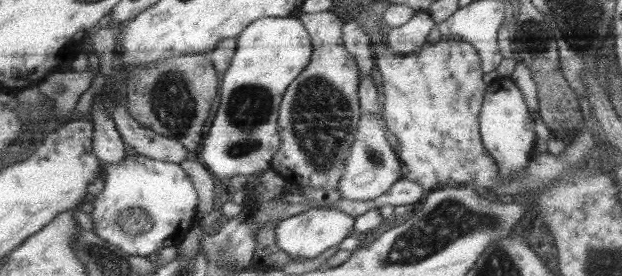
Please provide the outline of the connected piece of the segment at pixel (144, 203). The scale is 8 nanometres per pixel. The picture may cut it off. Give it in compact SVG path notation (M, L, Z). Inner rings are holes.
M137 153L125 155L121 163L104 164L102 173L105 186L97 196L90 198L93 204L92 231L103 238L105 242L119 247L129 256L151 257L159 249L171 246L171 244L165 244L167 238L175 236L177 232L187 232L194 225L199 202L198 195L191 178L179 164L147 158L147 156Z

